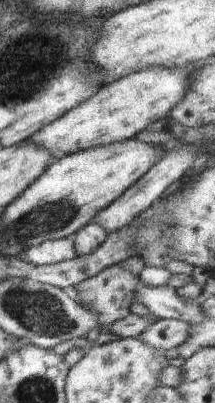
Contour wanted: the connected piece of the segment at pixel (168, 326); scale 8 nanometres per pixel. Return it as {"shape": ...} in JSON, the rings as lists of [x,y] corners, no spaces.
{"shape":[[[160,319],[140,334],[139,340],[156,350],[170,350],[182,346],[188,340],[190,324],[179,319]]]}

